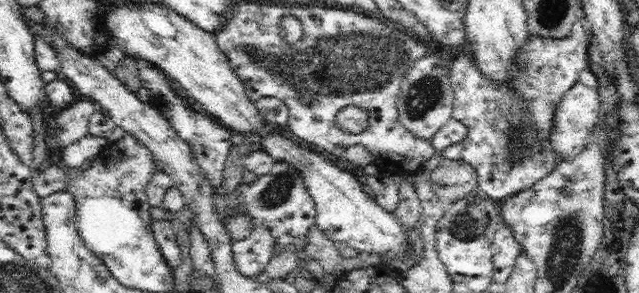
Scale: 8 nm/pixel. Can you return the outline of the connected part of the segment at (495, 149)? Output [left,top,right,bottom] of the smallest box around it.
[443,17,589,201]

